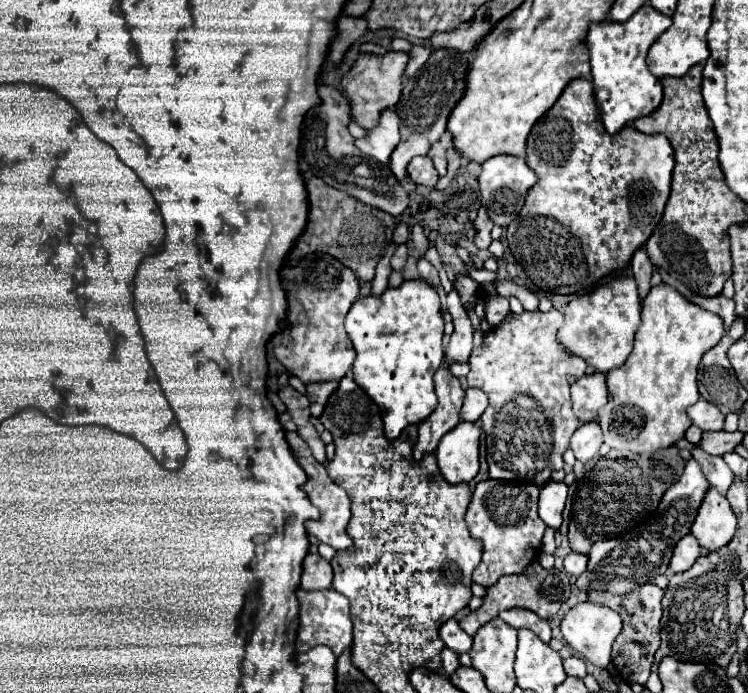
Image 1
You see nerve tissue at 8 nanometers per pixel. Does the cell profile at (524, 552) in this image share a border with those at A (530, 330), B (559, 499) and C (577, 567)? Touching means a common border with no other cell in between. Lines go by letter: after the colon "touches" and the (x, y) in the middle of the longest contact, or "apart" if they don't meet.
A: touches (515, 479)
B: touches (537, 509)
C: apart

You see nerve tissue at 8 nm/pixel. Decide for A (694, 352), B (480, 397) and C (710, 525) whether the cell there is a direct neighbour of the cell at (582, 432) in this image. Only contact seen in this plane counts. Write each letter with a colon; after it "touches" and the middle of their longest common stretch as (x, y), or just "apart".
A: touches (601, 430)
B: apart
C: apart

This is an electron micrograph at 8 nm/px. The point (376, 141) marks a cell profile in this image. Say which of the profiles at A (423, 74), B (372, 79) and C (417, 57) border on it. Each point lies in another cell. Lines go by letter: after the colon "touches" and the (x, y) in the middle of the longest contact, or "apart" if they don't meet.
A: touches (399, 132)
B: touches (379, 118)
C: apart

